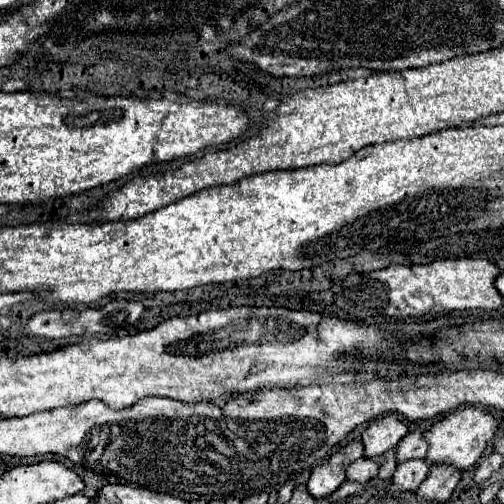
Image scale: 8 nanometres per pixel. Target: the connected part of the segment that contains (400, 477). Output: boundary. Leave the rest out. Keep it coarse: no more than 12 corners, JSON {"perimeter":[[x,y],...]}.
{"perimeter":[[423,459],[399,463],[393,475],[403,491],[415,493],[429,473]]}

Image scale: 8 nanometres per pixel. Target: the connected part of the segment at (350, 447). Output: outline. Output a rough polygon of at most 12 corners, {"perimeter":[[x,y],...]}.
{"perimeter":[[353,441],[311,471],[311,497],[331,495],[345,481],[345,467],[363,457]]}

